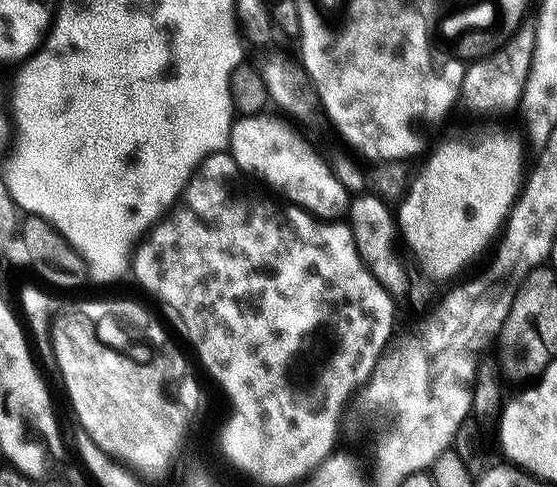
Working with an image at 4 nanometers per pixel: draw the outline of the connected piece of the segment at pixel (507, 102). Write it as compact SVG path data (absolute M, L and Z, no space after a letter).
M523 22L503 47L496 49L488 57L473 60L464 73L461 106L466 106L474 115L506 115L509 111L517 112L528 79L529 65L532 64L533 37L533 22Z

